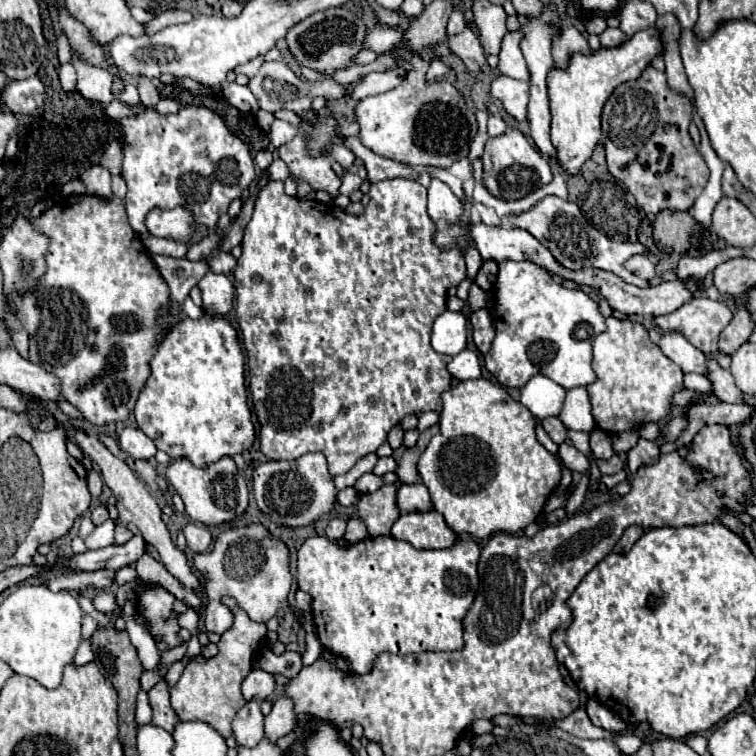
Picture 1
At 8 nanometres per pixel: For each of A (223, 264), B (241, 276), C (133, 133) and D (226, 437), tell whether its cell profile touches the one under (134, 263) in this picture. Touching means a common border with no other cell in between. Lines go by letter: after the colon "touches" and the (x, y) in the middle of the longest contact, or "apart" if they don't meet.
A: apart
B: apart
C: touches (127, 218)
D: touches (148, 376)

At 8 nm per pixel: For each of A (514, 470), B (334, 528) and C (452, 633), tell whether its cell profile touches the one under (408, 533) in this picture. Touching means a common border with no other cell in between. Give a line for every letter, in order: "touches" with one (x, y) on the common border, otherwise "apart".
A: touches (446, 521)
B: apart
C: touches (423, 548)

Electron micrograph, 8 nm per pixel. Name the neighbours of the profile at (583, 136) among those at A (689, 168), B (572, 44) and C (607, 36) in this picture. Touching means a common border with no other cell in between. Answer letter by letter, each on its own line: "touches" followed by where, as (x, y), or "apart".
A: touches (610, 95)
B: touches (570, 56)
C: touches (614, 46)

